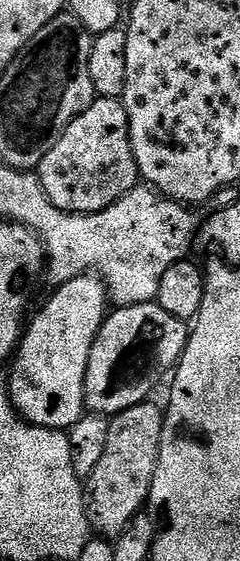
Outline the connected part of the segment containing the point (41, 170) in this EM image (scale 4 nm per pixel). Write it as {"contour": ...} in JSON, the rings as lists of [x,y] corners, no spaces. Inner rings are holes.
{"contour":[[[94,98],[85,112],[70,121],[51,153],[35,168],[35,174],[51,205],[71,215],[99,213],[138,186],[137,162],[129,140],[124,102]]]}

